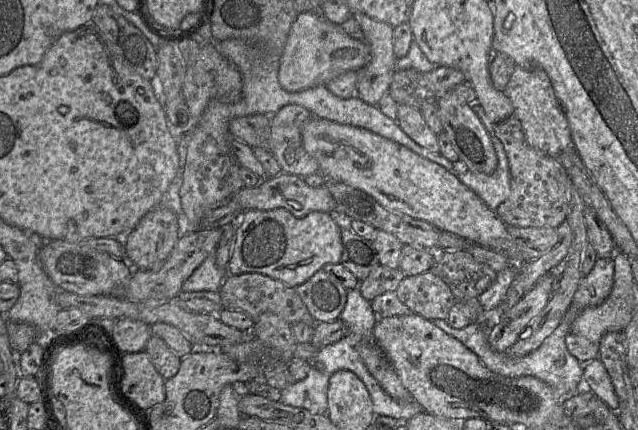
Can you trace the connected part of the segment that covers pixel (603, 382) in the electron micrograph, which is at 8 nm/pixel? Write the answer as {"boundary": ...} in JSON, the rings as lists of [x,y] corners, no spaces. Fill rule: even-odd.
{"boundary":[[[594,359],[584,365],[583,378],[585,388],[603,401],[611,410],[617,412],[619,400],[611,378],[600,359]]]}

